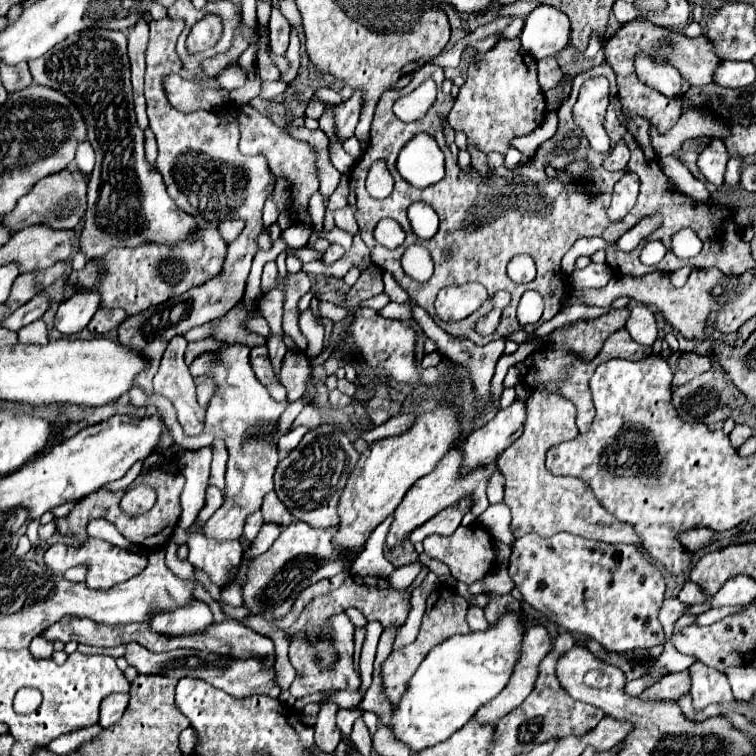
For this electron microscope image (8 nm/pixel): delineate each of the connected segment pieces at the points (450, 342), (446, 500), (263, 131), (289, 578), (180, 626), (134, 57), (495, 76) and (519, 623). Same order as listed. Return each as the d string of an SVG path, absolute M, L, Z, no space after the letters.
M413 304L413 318L421 324L425 336L433 338L433 342L437 344L437 350L439 350L443 356L447 356L449 360L459 362L459 364L463 364L465 368L469 368L471 380L473 380L473 384L475 384L475 388L477 388L477 400L479 400L481 404L485 404L485 402L489 400L489 382L491 382L491 378L493 378L495 364L497 364L497 360L499 360L499 356L503 354L503 348L505 348L503 338L501 338L501 340L495 340L495 342L489 342L487 346L477 346L477 344L471 342L469 338L453 338L453 336L449 336L445 330L441 330L441 328L433 322L433 318L431 318L421 306L417 306L417 304Z
M459 446L459 448L449 450L445 454L445 458L441 460L441 464L437 464L437 468L429 476L423 476L421 480L417 480L417 484L413 484L413 488L405 494L405 498L397 506L395 522L391 524L391 530L389 530L385 540L385 548L388 551L386 557L391 564L395 564L399 568L399 566L405 566L405 564L419 562L419 554L415 552L413 544L407 542L407 534L411 530L415 530L417 526L421 526L423 522L427 522L429 518L433 518L435 514L439 514L443 508L457 504L457 500L463 500L463 496L469 496L469 500L473 500L471 514L475 514L475 516L479 516L490 505L487 502L485 490L487 490L489 474L493 474L497 470L497 462L485 464L485 466L475 468L475 470L469 470L467 474L459 472L461 466L463 466L463 448Z
M243 104L237 108L237 120L239 120L239 128L241 128L241 142L239 142L239 150L243 154L263 154L269 160L269 168L271 172L279 178L283 176L289 182L289 190L291 194L295 194L295 198L291 198L291 216L293 222L297 224L309 224L311 216L309 214L309 198L319 190L319 174L317 174L317 158L319 154L303 140L295 140L291 138L285 128L273 124L265 114L257 112L253 106Z
M293 520L291 526L283 528L277 544L257 556L257 560L241 560L239 568L229 572L229 584L225 588L237 584L243 594L243 606L253 616L265 616L267 620L281 620L281 616L289 614L293 608L293 600L311 584L331 578L345 568L345 560L341 560L341 548L333 544L333 536L337 526L333 528L313 528L301 520Z
M195 600L183 608L177 608L171 614L159 614L151 620L151 628L155 632L163 632L165 636L187 636L205 632L209 624L213 624L213 614L205 602Z
M141 20L141 24L133 26L129 32L129 60L131 60L131 82L133 82L133 98L135 98L135 114L137 124L145 132L149 128L149 120L145 114L145 96L141 92L143 88L143 76L145 76L145 48L149 42L149 24Z
M519 38L501 40L493 50L485 52L479 66L469 64L467 82L461 86L457 102L449 112L449 124L455 132L465 132L467 142L479 152L507 154L511 142L523 134L533 132L545 120L545 96L535 76L535 58L521 50Z
M505 612L485 632L457 634L437 644L419 664L417 672L409 680L409 688L393 710L391 726L397 740L405 742L411 750L423 750L447 740L459 728L463 728L473 714L493 700L509 682L513 664L521 654L521 640L525 636L523 612Z

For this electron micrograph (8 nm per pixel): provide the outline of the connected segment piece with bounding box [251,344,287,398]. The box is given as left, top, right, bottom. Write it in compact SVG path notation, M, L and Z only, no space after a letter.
M265 344L251 348L251 366L253 366L253 372L255 372L257 380L269 390L271 396L277 396L277 398L287 396L285 386L279 382L275 370L273 370L273 364L269 360L269 352L267 352Z

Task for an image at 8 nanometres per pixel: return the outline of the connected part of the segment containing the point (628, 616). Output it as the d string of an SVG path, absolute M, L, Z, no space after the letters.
M559 532L551 538L525 534L515 540L509 560L509 576L523 594L523 600L557 628L575 636L597 640L609 652L627 652L633 648L651 648L665 642L657 610L663 602L665 582L661 570L647 562L633 544L605 544Z

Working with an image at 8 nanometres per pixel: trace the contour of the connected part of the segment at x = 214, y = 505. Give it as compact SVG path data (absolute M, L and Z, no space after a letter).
M209 486L209 488L207 488L207 500L205 500L205 506L203 506L201 514L198 515L197 524L203 526L207 518L209 518L221 504L223 504L223 494L221 494L221 490L219 490L217 486Z

